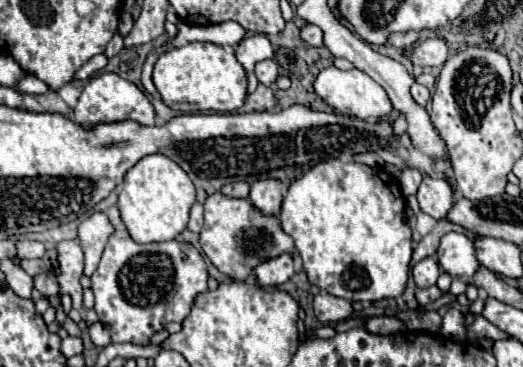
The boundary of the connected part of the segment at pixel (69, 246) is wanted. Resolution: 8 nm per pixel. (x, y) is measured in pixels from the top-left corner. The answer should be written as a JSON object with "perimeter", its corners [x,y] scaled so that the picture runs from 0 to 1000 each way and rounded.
{"perimeter":[[[120,654],[105,670],[109,681],[109,768],[113,768],[113,801],[132,801],[140,817],[143,845],[159,845],[159,785],[151,774],[151,757],[159,752],[159,687],[155,665],[147,654]]]}

